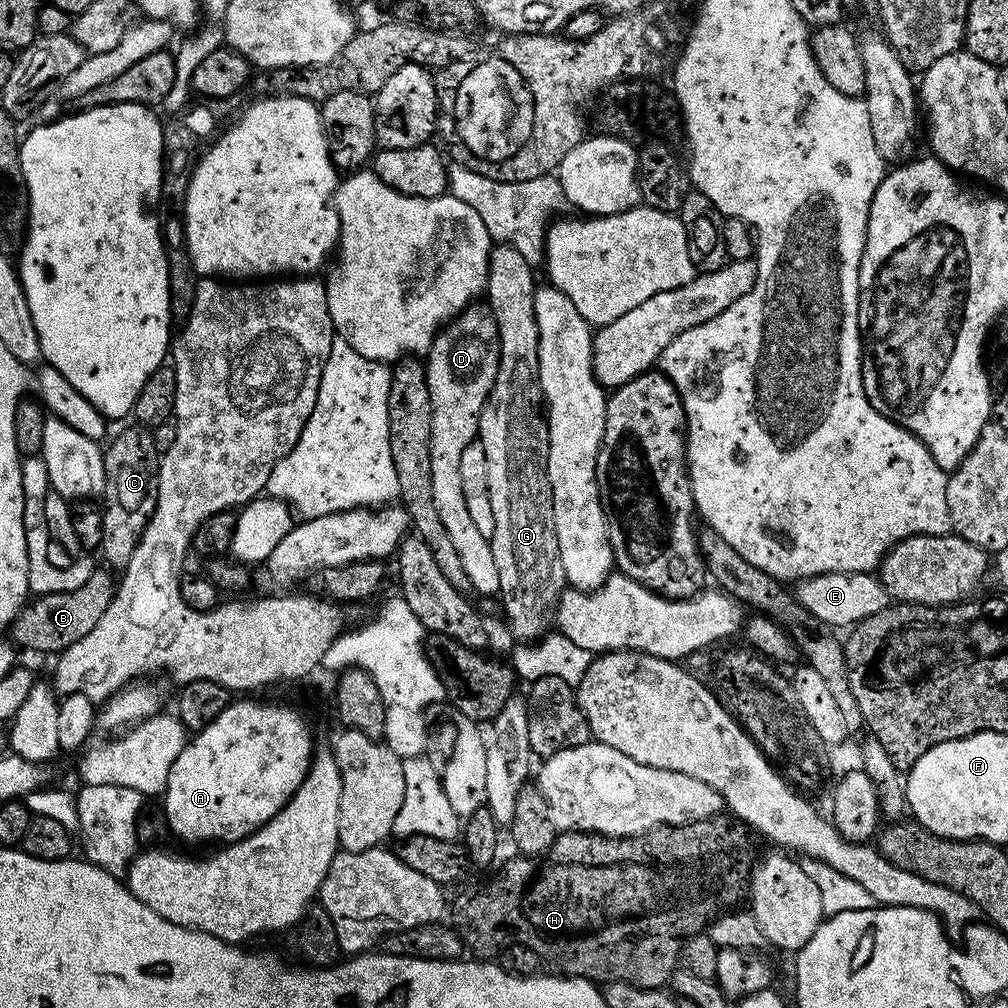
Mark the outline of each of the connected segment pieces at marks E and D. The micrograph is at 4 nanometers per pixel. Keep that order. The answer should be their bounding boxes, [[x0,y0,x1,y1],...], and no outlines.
[[794,572,890,630],[424,306,500,597]]

